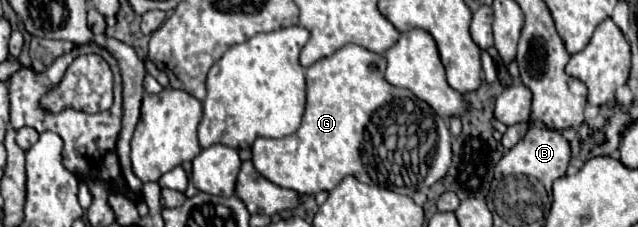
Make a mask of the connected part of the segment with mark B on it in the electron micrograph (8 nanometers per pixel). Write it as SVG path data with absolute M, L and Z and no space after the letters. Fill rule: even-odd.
M531 126L527 130L527 134L509 152L505 152L503 158L497 162L495 180L501 180L503 176L511 176L511 174L513 176L523 174L523 176L531 176L531 178L541 180L545 190L551 190L551 184L557 178L565 176L567 166L569 166L569 158L571 158L569 142L557 130L549 130L545 126Z

